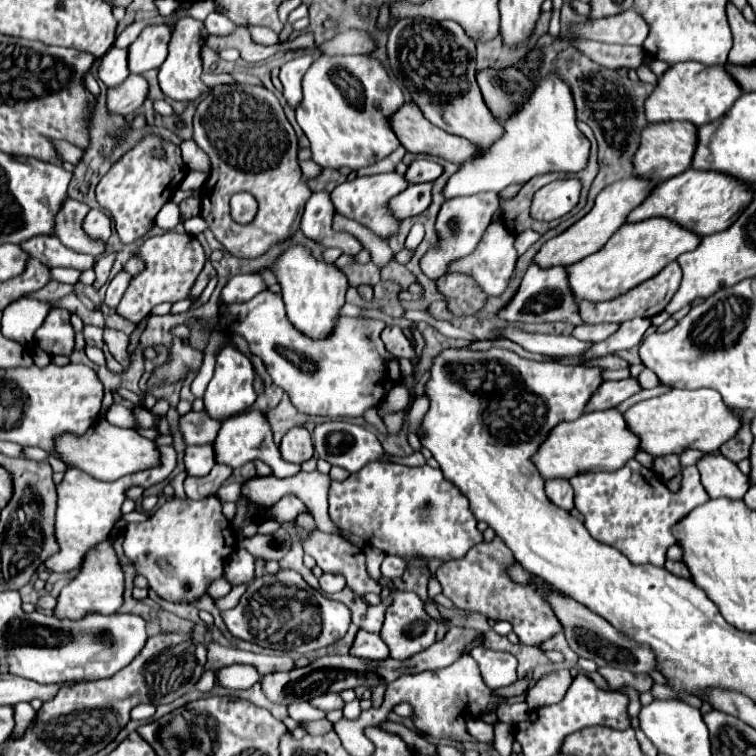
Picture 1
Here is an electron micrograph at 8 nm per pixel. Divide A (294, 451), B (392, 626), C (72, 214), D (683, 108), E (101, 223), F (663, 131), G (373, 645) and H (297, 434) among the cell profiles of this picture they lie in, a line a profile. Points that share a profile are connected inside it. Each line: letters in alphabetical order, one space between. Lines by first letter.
A H
B
C
D
E
F
G

